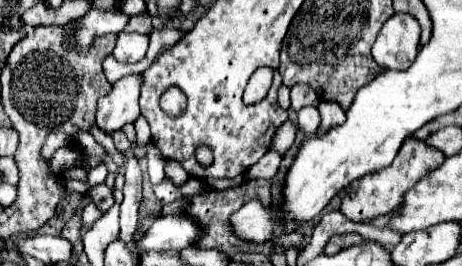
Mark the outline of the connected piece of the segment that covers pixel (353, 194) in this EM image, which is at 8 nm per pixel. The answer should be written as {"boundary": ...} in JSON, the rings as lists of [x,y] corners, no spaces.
{"boundary":[[[411,137],[407,139],[407,143],[403,143],[391,167],[385,167],[383,171],[377,171],[375,175],[367,175],[367,179],[361,179],[357,183],[357,191],[353,189],[343,197],[339,211],[353,223],[367,223],[377,219],[379,215],[391,213],[395,207],[399,207],[399,199],[403,199],[403,191],[411,189],[425,173],[433,171],[443,161],[445,157],[441,157],[437,151],[431,151],[431,147],[427,147],[423,141]]]}

